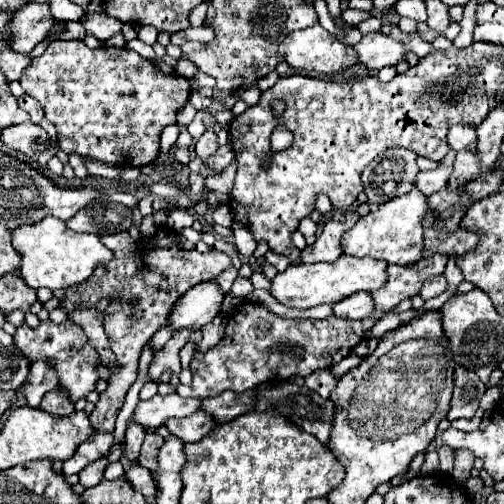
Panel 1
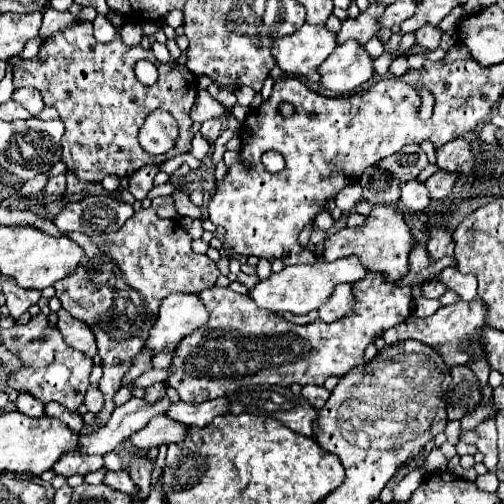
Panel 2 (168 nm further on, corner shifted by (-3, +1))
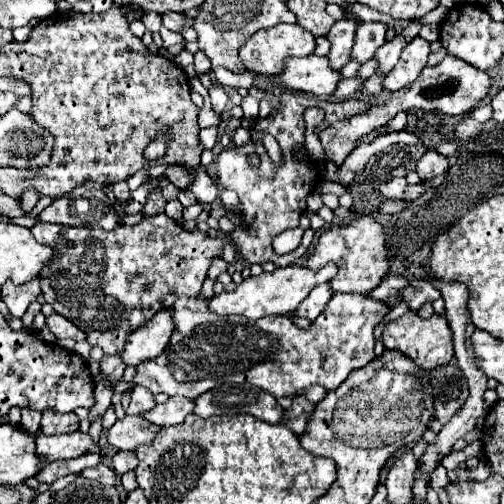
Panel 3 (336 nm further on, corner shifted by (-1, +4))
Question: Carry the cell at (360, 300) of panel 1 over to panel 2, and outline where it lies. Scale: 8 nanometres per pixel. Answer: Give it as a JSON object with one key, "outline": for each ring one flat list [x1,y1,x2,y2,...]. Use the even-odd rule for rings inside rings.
{"outline":[[341,285,333,293,333,299,329,299,329,303,325,303,325,307,321,307,319,319,323,319,325,323,343,319,343,317,353,313,355,303,357,303,357,299,353,295,353,287,351,285]]}

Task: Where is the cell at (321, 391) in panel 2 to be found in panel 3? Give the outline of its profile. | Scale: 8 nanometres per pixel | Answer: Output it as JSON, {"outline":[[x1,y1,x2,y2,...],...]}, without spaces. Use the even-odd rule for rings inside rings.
{"outline":[[293,396,293,404,291,408,283,414,283,422,287,428,291,428,297,436,305,432,305,426,307,426,307,420,311,416,311,410,313,410,315,404,311,404,309,400,305,400,303,396]]}

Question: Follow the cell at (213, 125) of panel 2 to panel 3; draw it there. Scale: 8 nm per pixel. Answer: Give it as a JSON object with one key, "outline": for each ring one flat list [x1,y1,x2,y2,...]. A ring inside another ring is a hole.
{"outline":[[213,84,213,86,209,86,209,96,215,112,223,112,227,106,227,100,229,100,227,92,220,85]]}

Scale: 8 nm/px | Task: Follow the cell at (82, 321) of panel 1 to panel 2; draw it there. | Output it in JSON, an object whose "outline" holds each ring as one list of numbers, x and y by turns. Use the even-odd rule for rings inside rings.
{"outline":[[59,309,57,327,61,327,61,333,65,333,65,341,71,347,77,347,79,351,83,351,85,355,91,355,91,357,97,355,97,341,87,323,83,323,81,319,75,319,69,311]]}

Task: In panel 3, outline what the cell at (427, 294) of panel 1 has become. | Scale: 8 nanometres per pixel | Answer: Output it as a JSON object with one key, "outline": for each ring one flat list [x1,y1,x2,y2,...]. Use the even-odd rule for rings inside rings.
{"outline":[[413,280,407,288,401,290,401,300,407,304,409,310,417,312,423,304,427,302,433,302,441,296,441,292,427,280]]}

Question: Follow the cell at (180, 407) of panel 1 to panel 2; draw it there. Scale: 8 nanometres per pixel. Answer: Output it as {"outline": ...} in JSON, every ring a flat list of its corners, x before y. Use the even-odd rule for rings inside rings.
{"outline":[[163,397,161,401,149,405,145,399,129,399,125,405,115,407,109,423,101,427,99,431,91,431,87,435,79,437,77,451,79,453,99,453,105,455,113,451,121,441,129,439,135,431,145,427,149,419,157,415,165,415,165,411,173,405,169,397]]}

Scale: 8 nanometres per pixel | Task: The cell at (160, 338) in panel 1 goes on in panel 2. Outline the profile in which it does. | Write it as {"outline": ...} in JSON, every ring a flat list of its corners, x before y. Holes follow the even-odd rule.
{"outline":[[149,349,141,351,141,355,137,355,137,359,133,359,133,367,131,367,129,375,125,375,125,383,123,385,135,381,141,373,149,371,151,369,151,359,153,359,153,353,149,353]]}

